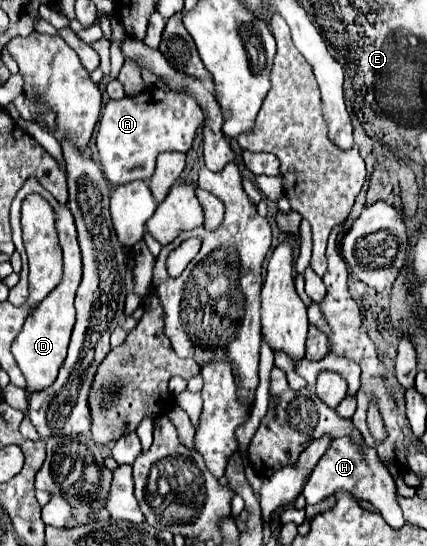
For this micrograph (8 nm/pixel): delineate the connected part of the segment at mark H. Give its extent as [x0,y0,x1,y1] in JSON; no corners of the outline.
[303,438,405,528]

